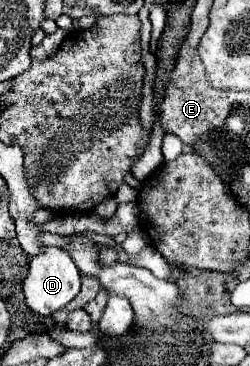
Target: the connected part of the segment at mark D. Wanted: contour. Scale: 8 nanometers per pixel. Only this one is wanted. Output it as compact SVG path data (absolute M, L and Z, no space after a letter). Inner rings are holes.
M43 247L39 255L35 255L29 263L29 273L23 281L25 303L39 315L51 315L65 307L81 289L81 275L75 267L71 255L59 247Z

